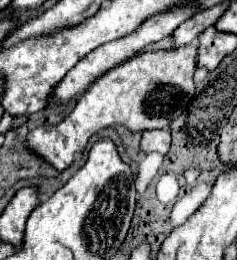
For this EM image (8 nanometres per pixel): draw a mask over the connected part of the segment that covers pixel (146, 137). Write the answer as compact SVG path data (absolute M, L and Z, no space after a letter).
M166 127L166 129L154 129L154 131L144 131L142 133L142 141L140 141L140 149L144 153L150 153L150 151L168 153L170 141L172 141L170 127Z

